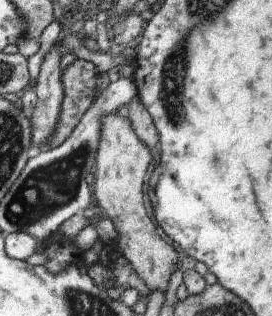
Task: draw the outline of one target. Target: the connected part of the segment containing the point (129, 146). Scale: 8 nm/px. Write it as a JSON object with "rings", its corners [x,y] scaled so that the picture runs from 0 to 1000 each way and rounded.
{"rings":[[[438,361],[379,370],[342,528],[338,661],[393,680],[423,718],[426,785],[471,823],[493,864],[563,921],[607,927],[621,877],[654,848],[654,804],[574,737],[522,636],[522,579],[551,516],[544,468],[500,434],[471,373]]]}

